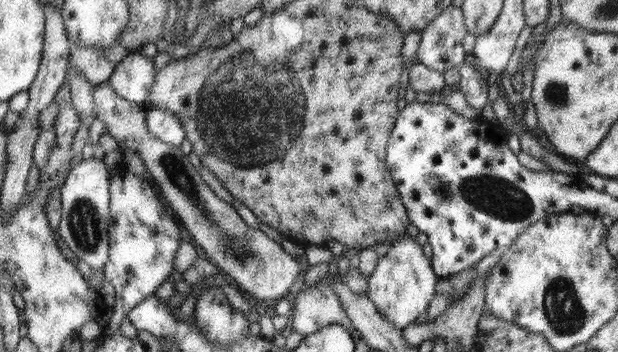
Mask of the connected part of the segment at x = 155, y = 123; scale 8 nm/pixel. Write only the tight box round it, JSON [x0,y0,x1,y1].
[147,110,185,147]

